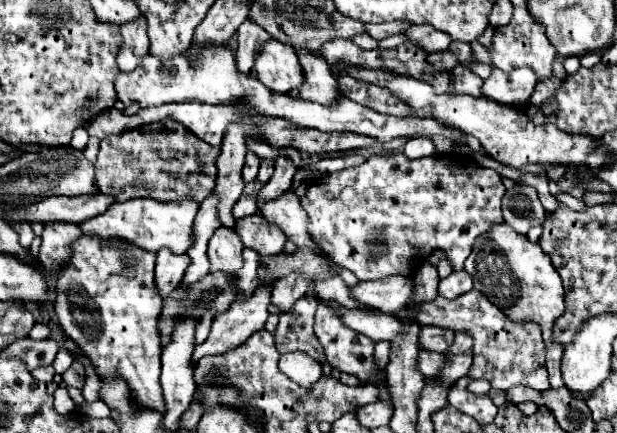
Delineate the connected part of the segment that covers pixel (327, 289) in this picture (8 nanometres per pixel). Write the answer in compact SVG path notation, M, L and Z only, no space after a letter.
M342 278L318 280L318 282L314 282L312 290L314 290L314 296L320 298L322 302L336 302L342 308L348 308L348 310L368 310L368 312L374 310L372 306L356 302L350 294L350 286Z

